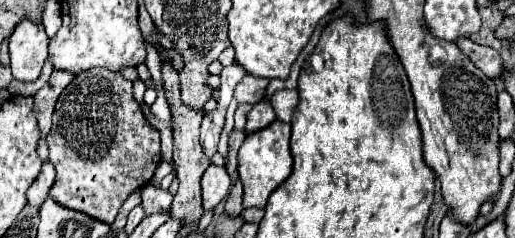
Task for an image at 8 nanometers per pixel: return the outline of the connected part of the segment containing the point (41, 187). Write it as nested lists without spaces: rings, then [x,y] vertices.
[[[45,161],[45,163],[41,165],[41,171],[39,171],[35,183],[33,183],[33,185],[29,187],[29,191],[27,191],[27,201],[29,201],[29,205],[41,207],[41,203],[43,203],[45,197],[49,195],[49,189],[51,189],[53,181],[55,181],[55,169],[53,169],[53,165],[51,165],[49,161]]]

